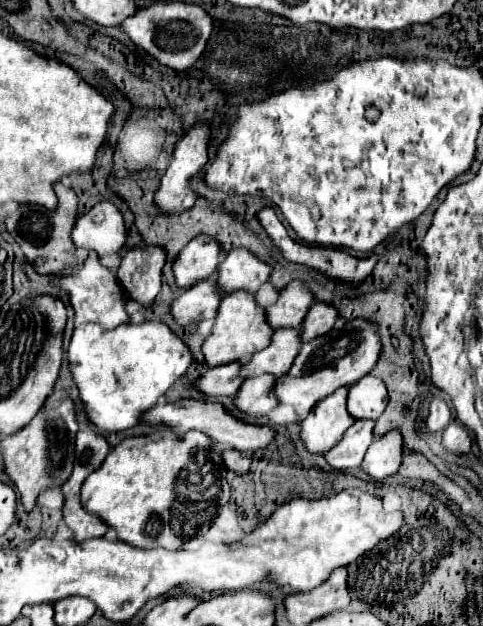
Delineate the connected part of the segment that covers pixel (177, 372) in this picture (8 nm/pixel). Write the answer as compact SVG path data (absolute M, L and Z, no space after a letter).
M143 322L137 326L121 324L113 330L105 330L99 324L81 324L73 330L67 362L71 378L79 390L85 418L101 432L121 432L139 422L139 416L149 410L177 380L181 380L189 368L191 354L187 346L161 322Z

